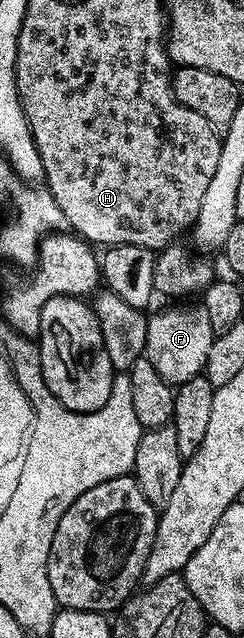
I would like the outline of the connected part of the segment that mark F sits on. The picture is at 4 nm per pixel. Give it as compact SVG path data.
M201 303L194 304L176 306L147 319L145 357L165 380L176 386L201 375L216 335L206 308Z

